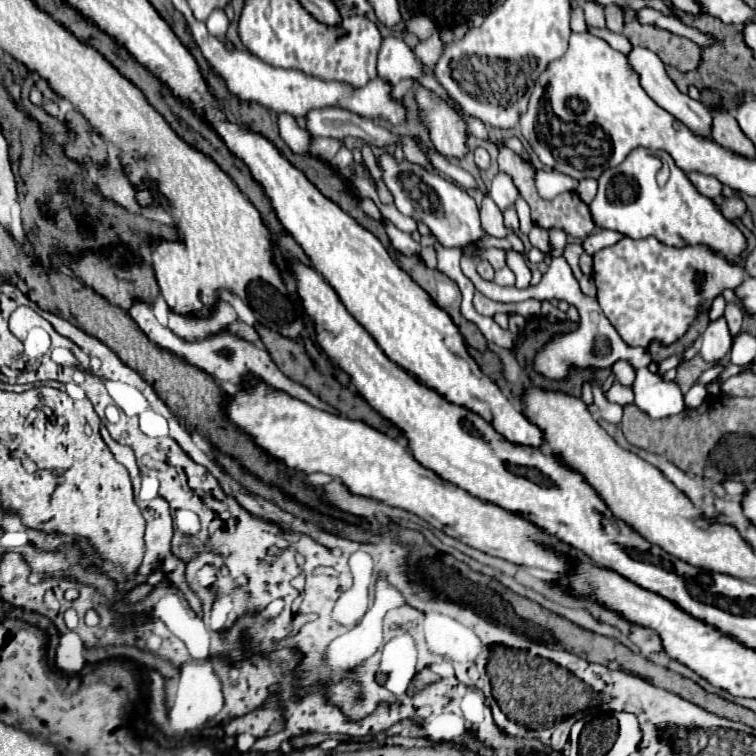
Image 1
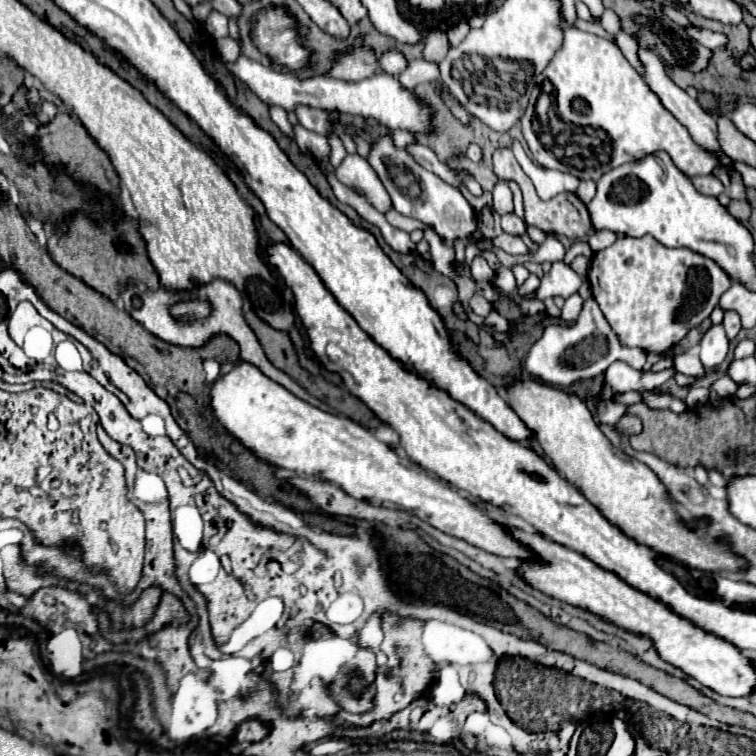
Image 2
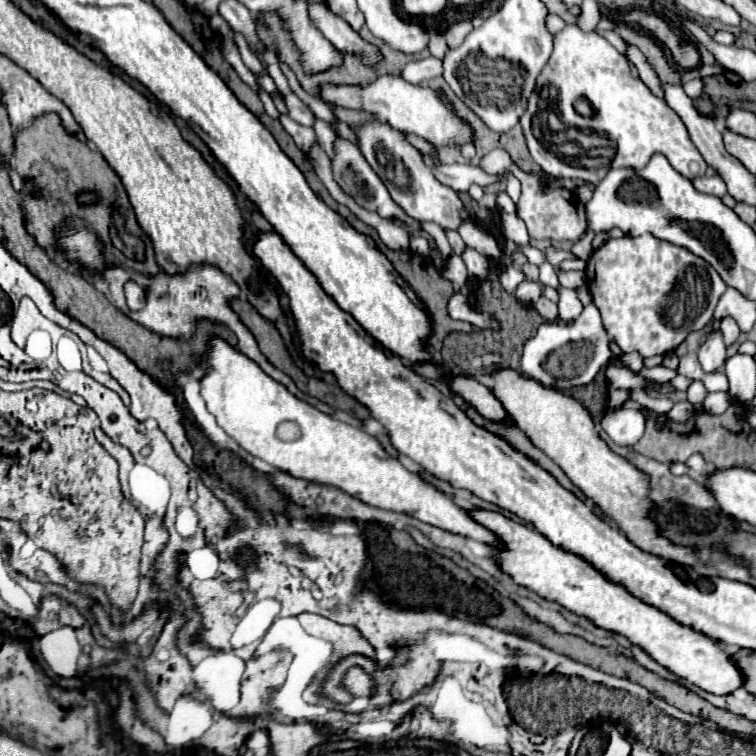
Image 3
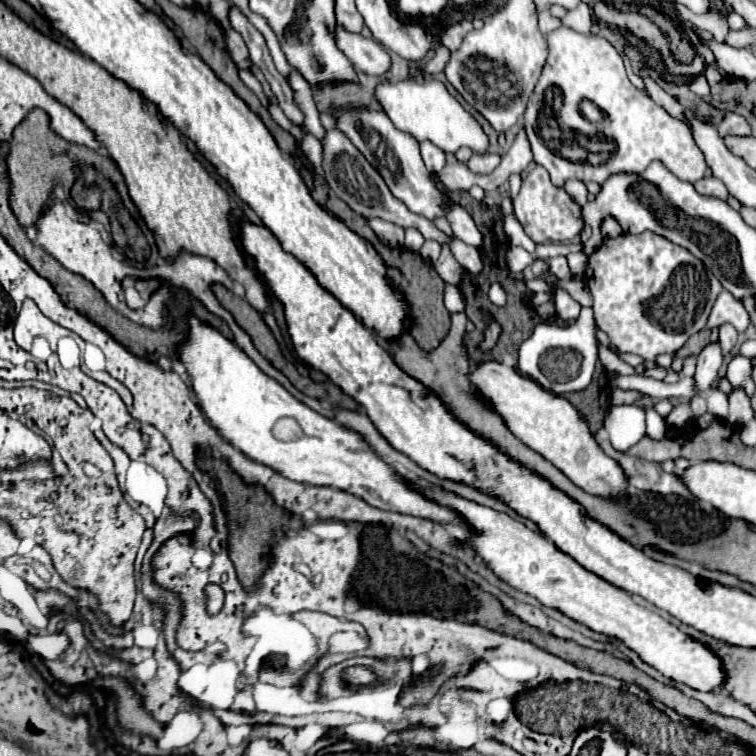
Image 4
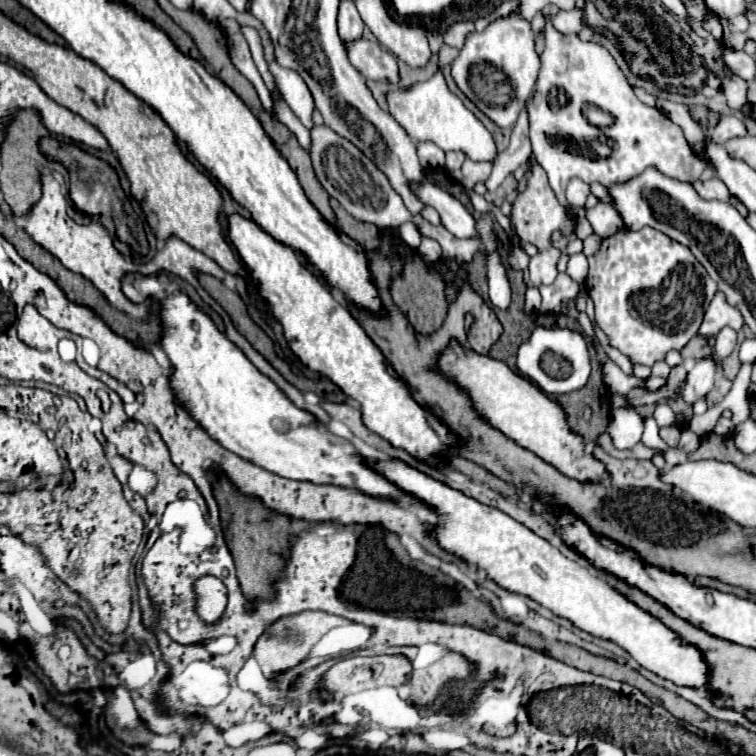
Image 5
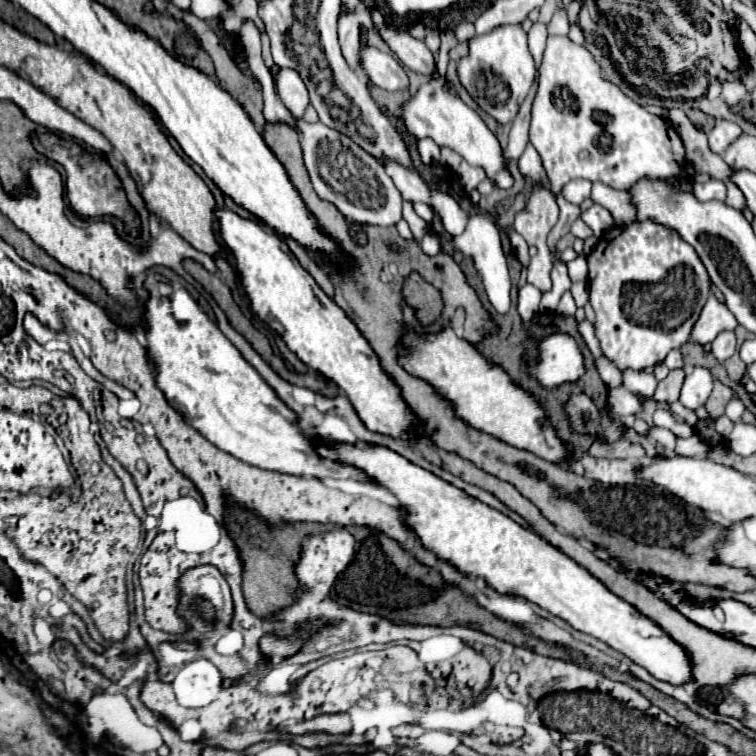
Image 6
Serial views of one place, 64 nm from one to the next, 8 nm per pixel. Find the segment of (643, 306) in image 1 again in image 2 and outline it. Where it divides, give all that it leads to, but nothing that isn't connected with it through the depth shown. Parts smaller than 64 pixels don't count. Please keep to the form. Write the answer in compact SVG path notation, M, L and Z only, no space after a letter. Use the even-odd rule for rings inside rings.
M648 234L642 238L618 238L612 246L596 252L588 280L594 300L620 342L628 348L642 348L646 354L662 354L694 328L694 322L676 318L684 304L686 276L692 268L702 268L702 276L706 276L712 290L708 298L718 298L722 290L726 292L732 286L732 280L712 260L690 248L666 248Z

